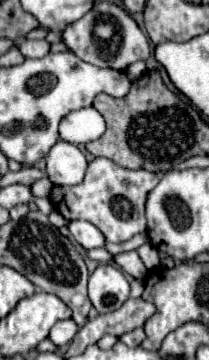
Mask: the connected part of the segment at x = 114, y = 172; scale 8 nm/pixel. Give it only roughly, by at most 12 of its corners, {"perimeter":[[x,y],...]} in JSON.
{"perimeter":[[94,158],[84,180],[54,186],[66,220],[86,220],[108,242],[146,232],[148,170]]}

